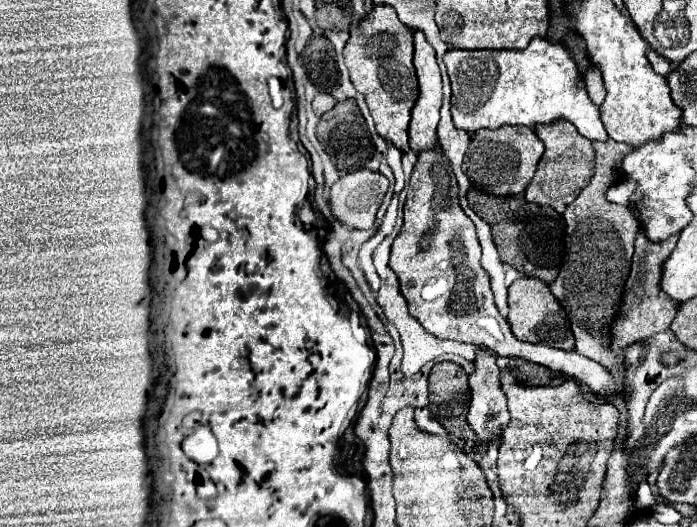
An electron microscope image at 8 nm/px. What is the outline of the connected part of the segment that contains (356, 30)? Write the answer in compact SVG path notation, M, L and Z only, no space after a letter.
M375 6L367 18L351 28L351 36L343 50L345 64L351 72L351 82L365 96L379 136L393 142L399 150L409 150L409 120L411 108L419 96L417 76L413 66L413 30L397 20L391 6Z

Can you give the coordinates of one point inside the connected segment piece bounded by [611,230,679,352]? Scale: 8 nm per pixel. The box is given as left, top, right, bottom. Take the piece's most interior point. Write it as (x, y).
(644, 311)

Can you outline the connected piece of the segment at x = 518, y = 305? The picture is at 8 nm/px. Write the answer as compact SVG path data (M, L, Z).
M523 276L509 286L507 322L517 340L547 344L547 346L555 346L555 348L563 348L563 350L575 350L575 338L571 332L569 316L563 310L563 306L559 304L559 300L551 294L549 286L539 278Z

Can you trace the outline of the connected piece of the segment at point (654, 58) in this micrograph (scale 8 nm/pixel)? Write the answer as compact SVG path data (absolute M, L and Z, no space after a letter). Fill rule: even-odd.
M649 50L649 52L647 52L647 60L651 62L653 70L655 70L657 74L661 74L661 76L667 76L667 74L671 72L671 64L669 64L669 60L663 58L661 54L657 54L655 50Z

